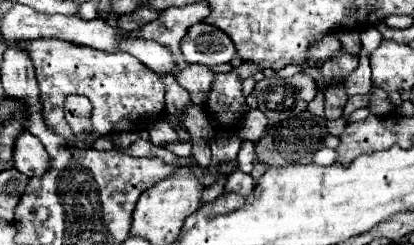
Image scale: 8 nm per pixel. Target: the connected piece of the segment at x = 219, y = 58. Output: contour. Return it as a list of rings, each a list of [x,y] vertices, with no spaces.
[[[200,22],[194,24],[180,42],[180,50],[188,62],[216,66],[232,62],[236,58],[236,48],[232,40],[218,28]]]

